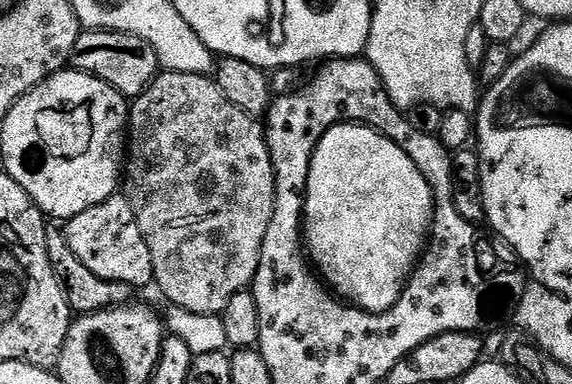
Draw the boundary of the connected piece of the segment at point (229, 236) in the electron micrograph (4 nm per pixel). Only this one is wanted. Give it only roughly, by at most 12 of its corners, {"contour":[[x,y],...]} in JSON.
{"contour":[[160,70],[125,194],[171,307],[222,316],[273,221],[264,124]]}

